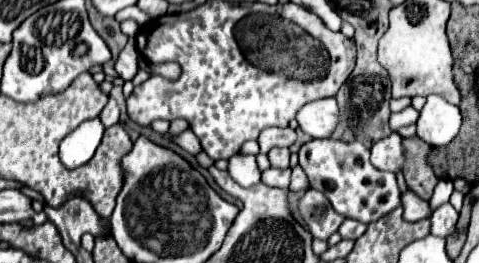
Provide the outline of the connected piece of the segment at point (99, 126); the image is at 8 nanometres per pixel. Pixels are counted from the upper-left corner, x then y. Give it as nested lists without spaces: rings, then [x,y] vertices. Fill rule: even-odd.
[[[99,118],[81,123],[61,142],[61,148],[59,148],[61,162],[69,164],[69,168],[83,166],[95,154],[103,138],[103,132],[105,132],[105,126]]]

